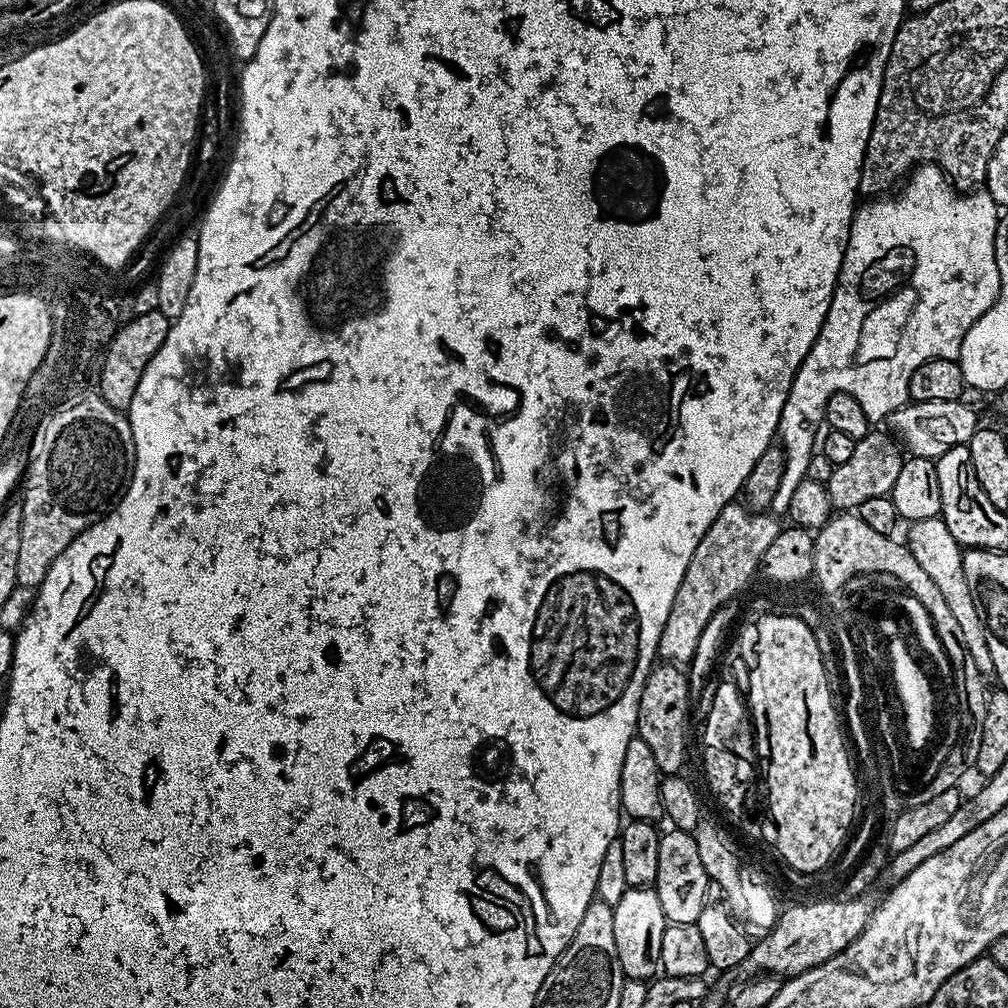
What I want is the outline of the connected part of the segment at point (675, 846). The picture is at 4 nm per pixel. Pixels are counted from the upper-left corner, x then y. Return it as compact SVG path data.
M669 827L667 831L658 842L658 878L654 885L658 902L662 902L662 914L668 924L695 924L698 914L702 914L704 905L710 900L706 866L702 866L698 842L693 833L674 827Z

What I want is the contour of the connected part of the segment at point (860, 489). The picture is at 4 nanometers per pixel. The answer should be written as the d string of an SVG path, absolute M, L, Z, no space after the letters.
M869 430L856 441L854 455L847 462L833 467L826 485L829 505L836 510L857 510L872 498L887 497L894 482L898 482L898 473L902 471L905 459L901 445L887 431Z

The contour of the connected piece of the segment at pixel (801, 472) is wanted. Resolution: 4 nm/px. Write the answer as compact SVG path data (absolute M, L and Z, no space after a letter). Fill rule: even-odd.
M923 163L919 165L911 173L910 179L903 187L887 198L872 198L861 203L852 217L852 225L848 231L848 244L844 248L844 261L840 267L840 277L836 283L836 293L832 295L830 310L822 322L814 346L808 351L802 366L796 371L796 377L792 379L790 394L786 398L786 406L782 406L778 444L784 450L784 469L782 470L782 482L778 485L778 494L774 494L774 502L771 506L773 513L787 513L790 498L794 498L794 490L798 490L800 483L807 477L810 458L818 444L816 427L822 424L824 410L829 407L833 394L845 392L853 396L855 400L868 402L864 404L864 410L869 421L887 421L889 414L909 403L910 378L914 374L914 370L918 370L918 366L922 366L931 360L959 360L962 338L966 338L966 330L970 330L970 326L974 326L974 322L978 318L982 318L982 314L986 313L986 310L990 310L993 302L995 302L996 295L999 294L998 265L995 262L994 250L998 205L994 202L994 198L990 198L990 194L986 190L972 190L967 194L961 194L954 187L953 181L944 175L943 170L937 164ZM868 400L876 400L876 405L870 404Z

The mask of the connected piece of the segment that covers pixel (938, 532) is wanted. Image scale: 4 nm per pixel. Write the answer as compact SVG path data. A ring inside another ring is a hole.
M940 516L915 521L909 528L912 529L906 537L908 548L914 554L914 558L918 558L918 566L922 566L926 574L930 574L934 586L938 586L938 590L942 590L946 597L946 606L950 606L954 619L959 623L966 650L970 650L970 658L974 658L974 666L978 666L982 673L991 673L994 658L990 658L990 646L986 642L986 630L980 611L970 594L970 586L966 586L966 574L962 570L964 552L959 542L954 538L954 534L950 534L950 530L946 530L946 522Z

